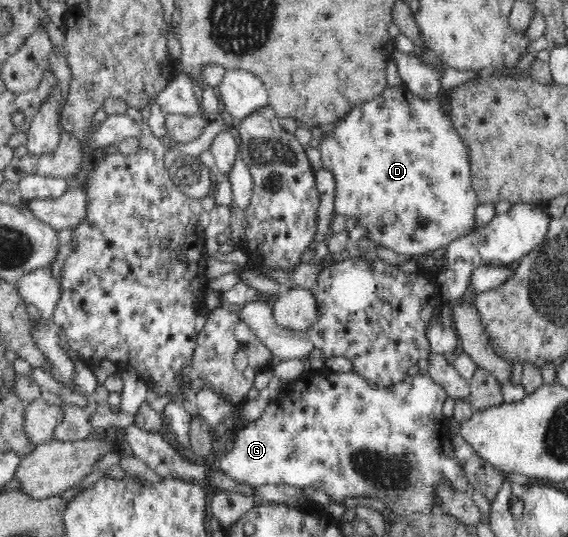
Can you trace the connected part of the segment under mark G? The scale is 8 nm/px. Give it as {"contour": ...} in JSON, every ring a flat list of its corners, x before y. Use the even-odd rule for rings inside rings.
{"contour":[[331,369,319,371,304,370,298,377,289,382,288,393,277,396,274,403,265,407,261,418,245,424,245,430,237,430,236,437,230,450,221,458,221,470,235,479,237,483,247,484,251,487,261,487,265,485,288,485,293,487,313,487,323,491,324,495,339,503,346,499,371,498,379,499,385,505,385,511,391,513,391,517,399,515,399,512,410,513,439,513,439,493,437,488,443,486,452,488,457,492,469,492,470,484,465,473,464,464,454,455,454,448,451,439,451,429,448,426,448,419,443,415,443,403,447,400,448,392,437,384,429,375,409,375,404,381,397,384,385,386,377,385,365,376,359,374,357,370,352,369,348,372,331,371]]}

